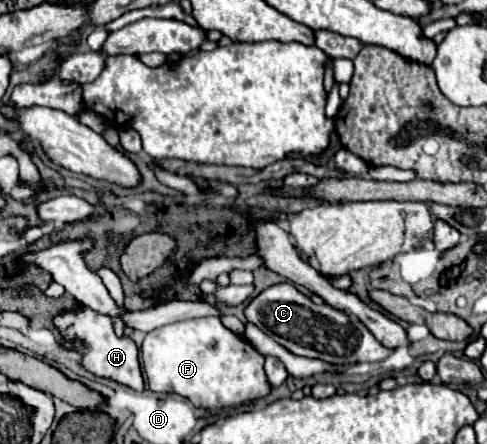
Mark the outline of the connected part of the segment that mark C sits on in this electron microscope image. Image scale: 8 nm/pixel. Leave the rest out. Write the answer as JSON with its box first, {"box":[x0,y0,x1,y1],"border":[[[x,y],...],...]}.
{"box":[244,283,392,365],"border":[[[288,283],[264,289],[244,307],[244,315],[250,323],[264,329],[264,333],[268,333],[290,353],[320,359],[330,365],[376,363],[384,361],[392,353],[392,349],[380,345],[358,319],[350,319],[346,313],[334,307],[312,303],[304,293],[300,293],[294,285]]]}

